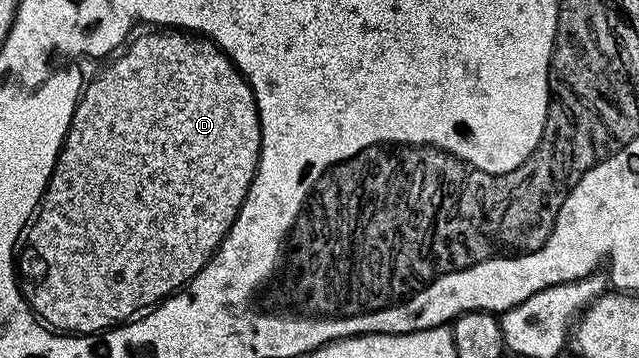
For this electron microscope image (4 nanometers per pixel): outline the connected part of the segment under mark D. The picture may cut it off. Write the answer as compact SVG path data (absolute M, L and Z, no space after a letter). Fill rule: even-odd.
M174 29L152 33L154 34L142 35L139 39L131 38L130 48L128 43L125 50L117 56L119 59L111 67L104 68L87 85L78 108L73 108L70 127L66 131L66 140L62 143L54 171L50 174L50 183L42 195L36 218L29 224L34 235L24 235L24 242L29 245L30 251L20 251L16 259L16 274L20 280L22 298L47 327L59 333L92 335L109 331L112 327L130 321L130 311L134 311L134 307L142 307L142 303L150 303L150 299L161 303L183 290L196 277L196 273L204 269L204 265L225 239L230 226L236 221L242 202L246 200L254 174L258 171L258 158L262 156L262 122L258 119L254 89L246 76L234 66L234 62L221 47L205 37Z

